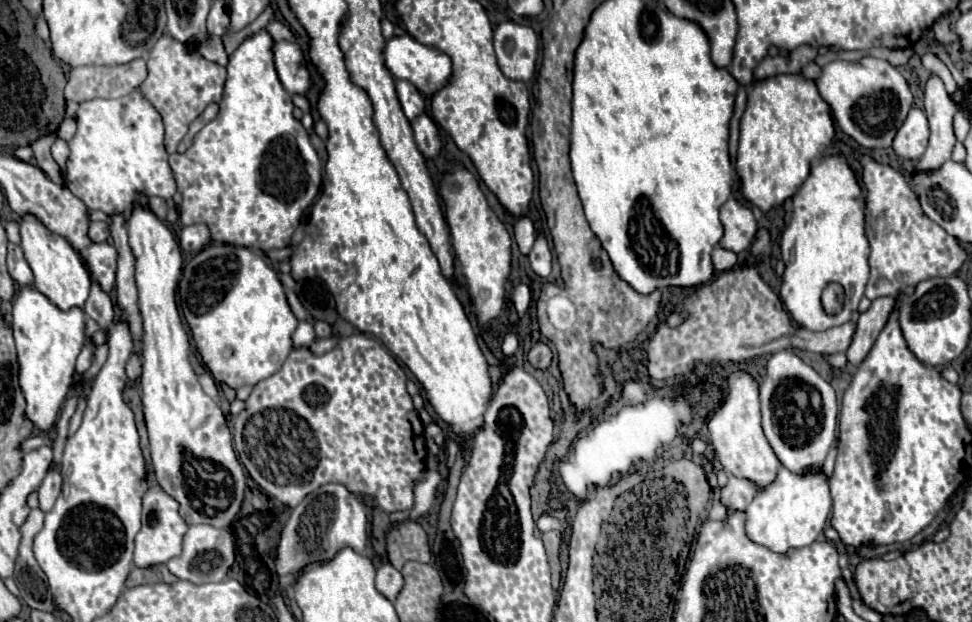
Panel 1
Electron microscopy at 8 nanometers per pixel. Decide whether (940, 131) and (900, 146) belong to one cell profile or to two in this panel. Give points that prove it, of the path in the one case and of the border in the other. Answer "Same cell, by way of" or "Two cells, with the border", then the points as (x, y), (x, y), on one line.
Two cells, with the border (914, 161), (917, 161), (925, 153), (930, 136), (928, 118), (926, 112), (922, 107)

